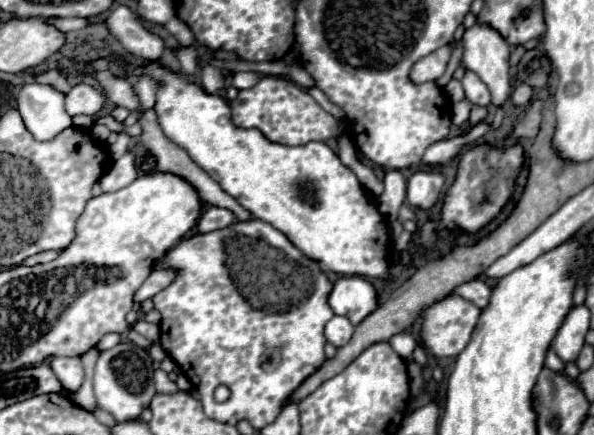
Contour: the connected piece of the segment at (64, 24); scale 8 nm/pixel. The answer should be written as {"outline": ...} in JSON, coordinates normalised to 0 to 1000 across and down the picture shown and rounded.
{"outline":[[[93,39],[93,44],[79,44],[82,57],[93,57],[93,67],[106,71],[106,76],[116,76],[116,71],[130,71],[130,67],[140,67],[143,57],[150,57],[143,44],[103,44],[103,39]]]}

